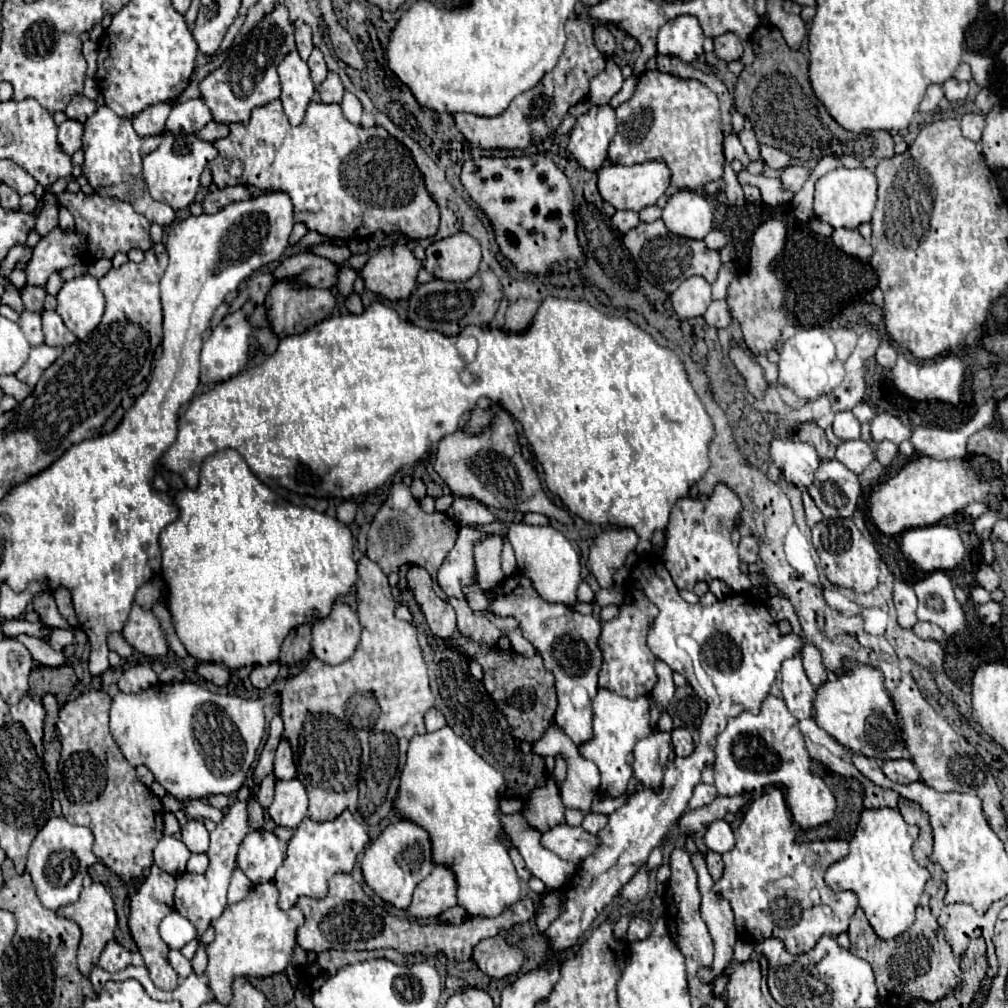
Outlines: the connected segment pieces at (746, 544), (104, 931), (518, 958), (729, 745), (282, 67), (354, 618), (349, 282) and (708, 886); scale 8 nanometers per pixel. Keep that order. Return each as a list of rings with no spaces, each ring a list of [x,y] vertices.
[[[742,536],[738,544],[738,556],[742,562],[752,564],[758,562],[758,542],[754,536]]]
[[[90,884],[88,888],[82,890],[78,902],[60,908],[56,914],[74,920],[74,922],[80,926],[80,930],[82,930],[82,940],[80,940],[78,947],[78,970],[80,970],[84,976],[88,976],[90,970],[98,964],[98,956],[100,956],[102,948],[104,948],[110,940],[114,940],[116,912],[114,912],[112,896],[106,892],[106,888],[104,888],[102,884]]]
[[[502,936],[482,940],[474,950],[474,962],[492,978],[504,978],[518,972],[524,960],[526,956],[518,948],[510,946]]]
[[[766,696],[760,714],[742,712],[728,720],[724,732],[716,740],[716,790],[720,796],[738,796],[766,786],[784,784],[790,788],[790,812],[802,830],[818,828],[836,814],[836,798],[822,778],[810,772],[810,756],[798,720],[788,712],[782,698]]]
[[[294,50],[282,60],[282,64],[278,64],[278,76],[282,84],[280,102],[284,106],[284,114],[288,116],[292,126],[298,126],[304,120],[306,106],[316,90],[310,78],[308,64]]]
[[[334,604],[332,612],[312,626],[312,652],[326,664],[346,662],[360,642],[358,614],[348,604]]]
[[[342,266],[338,278],[336,278],[336,288],[338,288],[338,294],[346,300],[350,294],[352,294],[352,286],[354,286],[354,280],[356,280],[356,272],[352,268],[346,268]]]
[[[696,852],[692,856],[692,866],[698,874],[698,888],[702,894],[702,918],[710,930],[710,936],[714,940],[714,962],[712,968],[704,968],[698,972],[698,976],[704,982],[714,980],[724,972],[724,968],[730,964],[732,954],[734,954],[734,944],[736,944],[736,928],[734,928],[734,914],[730,912],[730,904],[712,890],[714,882],[706,870],[704,856]]]

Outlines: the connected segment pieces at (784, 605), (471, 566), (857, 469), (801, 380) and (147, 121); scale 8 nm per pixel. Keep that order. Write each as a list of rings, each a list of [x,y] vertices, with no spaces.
[[[772,596],[772,598],[768,598],[768,610],[770,610],[770,614],[774,618],[786,618],[792,624],[792,628],[796,630],[796,634],[802,632],[798,616],[794,612],[794,606],[790,604],[788,598],[784,598],[784,596]]]
[[[458,528],[456,544],[438,570],[438,584],[448,596],[464,600],[462,588],[466,584],[474,584],[476,564],[472,558],[472,548],[482,538],[486,538],[486,532],[474,528]]]
[[[850,440],[850,442],[844,442],[838,446],[836,460],[860,476],[866,470],[866,466],[874,460],[874,452],[870,450],[870,446],[866,442]]]
[[[824,326],[816,328],[798,328],[792,338],[788,338],[780,348],[778,362],[778,382],[790,388],[800,400],[810,402],[820,396],[830,394],[844,378],[844,364],[836,358],[834,344]]]
[[[166,100],[166,104],[150,104],[150,108],[146,108],[146,112],[138,112],[138,116],[134,116],[134,120],[132,120],[134,130],[140,136],[162,134],[164,122],[166,122],[172,106],[174,106],[174,100]]]

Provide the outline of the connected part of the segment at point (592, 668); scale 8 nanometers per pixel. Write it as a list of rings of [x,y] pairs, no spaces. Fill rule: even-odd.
[[[522,572],[506,578],[488,596],[492,598],[490,610],[498,616],[516,618],[524,638],[534,644],[544,660],[546,670],[554,674],[558,696],[558,710],[554,720],[572,738],[572,742],[580,746],[592,736],[592,700],[598,692],[598,672],[602,666],[602,652],[598,648],[600,622],[592,616],[578,614],[570,606],[544,602]]]

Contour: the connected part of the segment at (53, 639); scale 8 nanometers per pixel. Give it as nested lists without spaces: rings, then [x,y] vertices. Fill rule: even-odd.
[[[54,628],[52,630],[52,634],[50,634],[50,638],[48,638],[48,642],[50,642],[50,646],[54,648],[54,650],[62,650],[64,646],[68,646],[68,644],[72,644],[72,632],[70,630],[64,630],[64,628]]]

